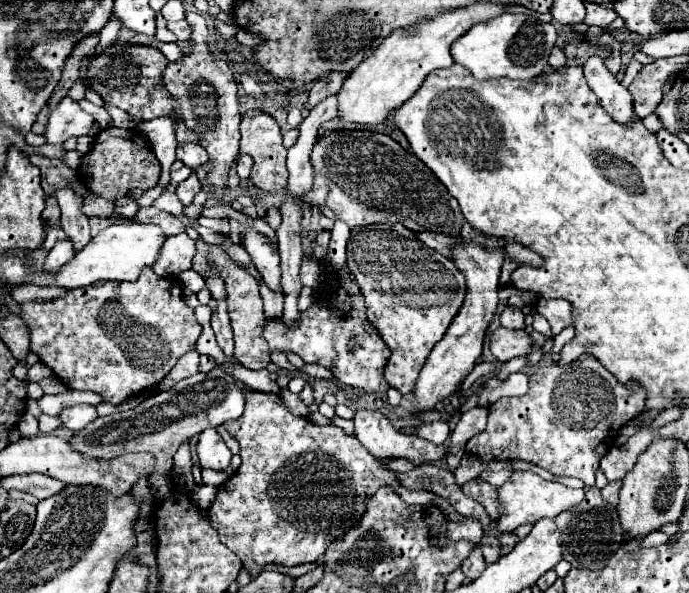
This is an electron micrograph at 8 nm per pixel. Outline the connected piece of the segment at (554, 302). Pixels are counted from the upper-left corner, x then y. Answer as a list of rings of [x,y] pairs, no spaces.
[[[539,299],[539,301],[535,303],[535,311],[549,321],[553,337],[555,337],[557,333],[561,333],[563,327],[573,325],[571,303],[567,303],[565,299]]]

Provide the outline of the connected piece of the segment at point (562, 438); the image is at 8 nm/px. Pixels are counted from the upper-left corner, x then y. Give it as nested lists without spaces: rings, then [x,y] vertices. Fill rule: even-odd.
[[[585,353],[569,365],[537,369],[525,395],[493,403],[485,431],[471,437],[465,451],[481,461],[529,461],[553,475],[579,477],[591,487],[601,457],[613,447],[621,427],[643,413],[645,399],[647,391],[639,383],[619,383],[599,359]]]

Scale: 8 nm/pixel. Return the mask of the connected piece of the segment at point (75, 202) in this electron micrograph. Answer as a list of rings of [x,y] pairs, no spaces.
[[[73,185],[57,189],[55,197],[57,197],[59,207],[61,207],[61,229],[73,241],[75,251],[79,251],[91,241],[89,217],[83,215],[83,211],[81,211],[83,199],[79,195],[75,195]]]

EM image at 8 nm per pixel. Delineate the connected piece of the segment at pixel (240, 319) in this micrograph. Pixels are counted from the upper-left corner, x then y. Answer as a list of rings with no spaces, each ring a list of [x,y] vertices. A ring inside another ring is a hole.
[[[199,239],[195,243],[195,247],[197,247],[197,253],[193,257],[191,269],[195,273],[199,273],[203,279],[209,279],[211,273],[215,273],[225,283],[227,313],[231,319],[233,335],[235,335],[235,357],[247,369],[265,369],[269,365],[269,347],[267,347],[267,341],[261,337],[261,331],[265,325],[265,315],[263,315],[263,299],[259,295],[257,279],[247,269],[237,265],[221,245],[211,245],[211,243],[205,243],[203,239]]]

